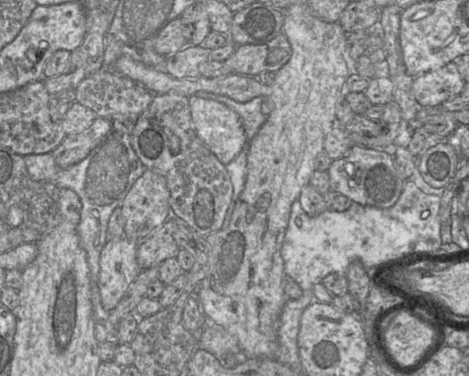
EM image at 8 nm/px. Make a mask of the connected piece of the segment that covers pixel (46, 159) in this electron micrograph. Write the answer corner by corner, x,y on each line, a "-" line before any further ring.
114,115
110,117
112,129
110,133
79,163
61,169
55,164
51,153
23,156
27,172
34,181
49,182
58,188
69,188
79,197
82,209
80,221
76,226
80,238
80,244
87,254
90,282
98,282
100,272
100,253
107,243
107,227
109,218
116,207
120,207
123,199
131,189
135,181
146,171
131,145
131,134
139,115

